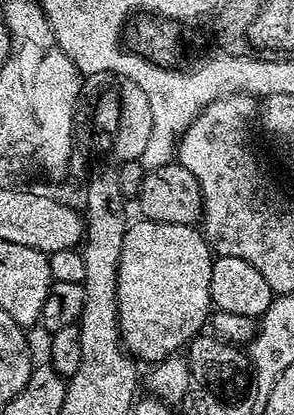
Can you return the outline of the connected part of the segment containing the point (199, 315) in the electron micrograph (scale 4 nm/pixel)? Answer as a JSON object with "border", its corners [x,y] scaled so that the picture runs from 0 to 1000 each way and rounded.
{"border":[[[473,525],[463,540],[452,540],[452,535],[432,540],[432,561],[418,566],[418,581],[412,583],[412,622],[405,624],[405,648],[398,651],[398,747],[405,749],[405,817],[422,841],[463,870],[514,867],[510,872],[537,872],[565,867],[568,860],[599,855],[612,843],[633,841],[636,827],[660,819],[667,810],[694,798],[724,749],[718,701],[711,699],[721,624],[718,595],[704,590],[704,578],[690,571],[687,557],[673,547],[646,540],[534,535],[497,525]]]}

